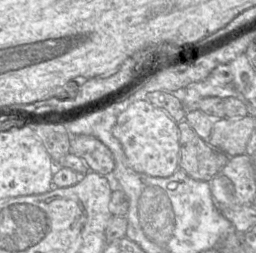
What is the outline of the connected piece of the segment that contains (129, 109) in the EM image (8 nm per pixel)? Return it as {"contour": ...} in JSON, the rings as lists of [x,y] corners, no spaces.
{"contour":[[[138,100],[120,107],[112,133],[122,145],[128,164],[135,172],[167,178],[180,169],[178,123],[151,103]]]}

